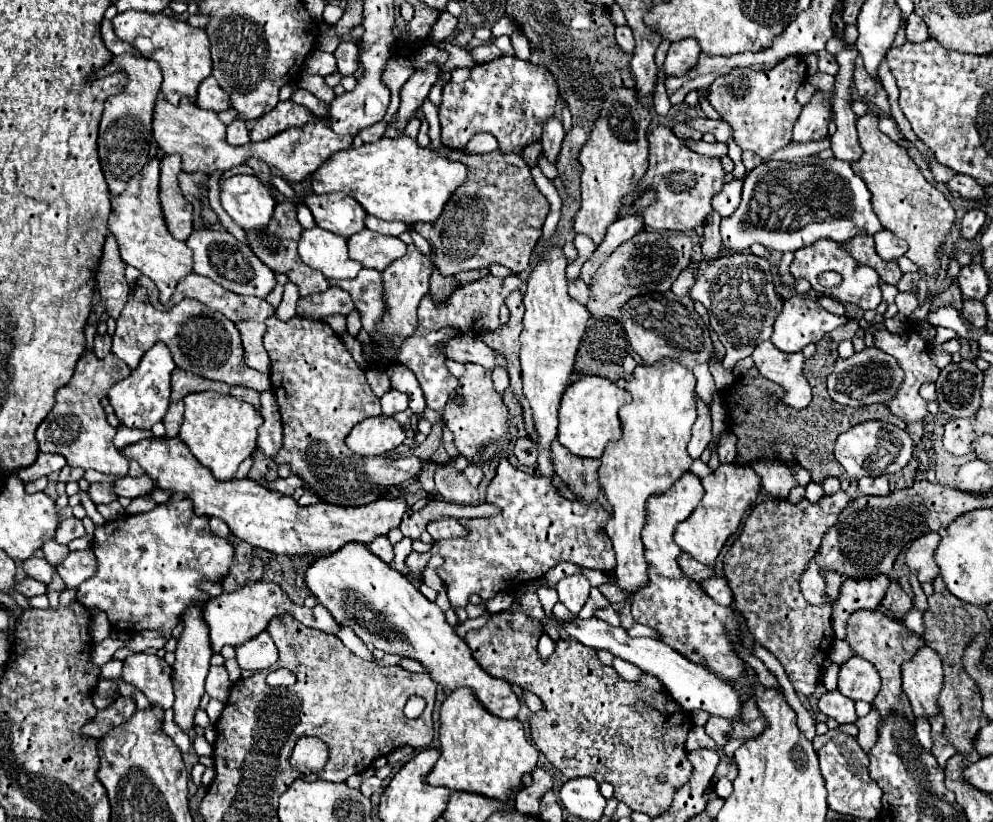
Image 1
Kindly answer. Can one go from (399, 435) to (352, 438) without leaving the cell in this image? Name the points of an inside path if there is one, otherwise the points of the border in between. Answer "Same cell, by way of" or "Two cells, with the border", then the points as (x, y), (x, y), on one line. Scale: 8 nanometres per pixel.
Same cell, by way of (376, 435)

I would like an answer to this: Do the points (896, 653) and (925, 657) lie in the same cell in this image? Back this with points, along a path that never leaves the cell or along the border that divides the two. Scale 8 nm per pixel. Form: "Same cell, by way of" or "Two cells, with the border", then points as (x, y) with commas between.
Two cells, with the border (915, 717), (909, 698), (905, 695), (902, 688), (901, 665), (905, 661), (913, 659), (915, 653), (925, 645)

